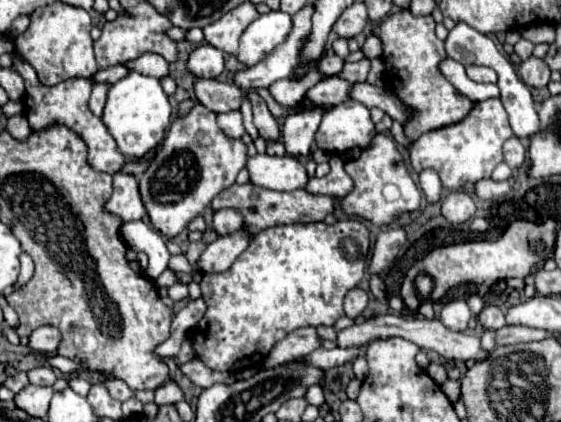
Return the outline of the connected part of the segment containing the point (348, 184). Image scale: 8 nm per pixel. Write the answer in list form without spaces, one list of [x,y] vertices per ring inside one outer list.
[[[331,156],[331,172],[323,178],[313,176],[305,190],[311,194],[329,194],[341,200],[353,190],[353,186],[355,182],[351,180],[351,176],[347,176],[343,160],[339,156]]]

